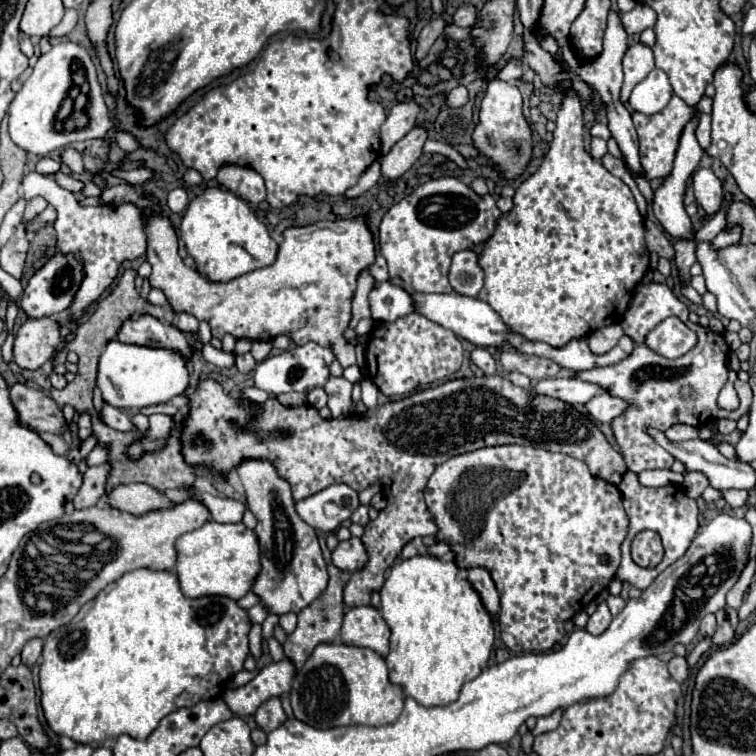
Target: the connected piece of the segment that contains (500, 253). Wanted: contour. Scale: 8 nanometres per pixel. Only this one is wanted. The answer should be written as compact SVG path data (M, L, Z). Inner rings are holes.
M564 94L550 150L540 168L518 186L514 208L500 218L480 254L484 288L478 298L488 302L510 330L524 334L528 340L548 342L550 346L564 346L572 338L582 338L606 324L618 324L628 310L636 284L650 266L644 242L644 218L630 188L586 152L582 132L582 102L576 94Z

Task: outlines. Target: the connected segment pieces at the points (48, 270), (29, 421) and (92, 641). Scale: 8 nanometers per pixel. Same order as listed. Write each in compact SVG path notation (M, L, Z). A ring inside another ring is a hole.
M56 254L52 256L28 282L22 294L22 312L28 318L44 318L54 316L62 310L66 310L72 304L72 298L80 286L80 278L84 278L84 270L76 258L68 258L68 254Z
M16 382L10 386L10 402L18 414L18 422L26 428L52 434L68 430L62 410L42 390L34 390L26 384Z
M134 570L124 574L122 578L118 578L116 582L108 584L96 598L92 608L86 612L86 616L82 620L70 622L54 632L50 632L44 638L44 648L42 648L42 664L40 664L40 706L44 710L44 718L50 726L52 732L56 732L58 736L66 736L78 744L102 744L106 740L118 738L122 734L128 734L136 740L144 740L148 738L158 722L168 716L170 712L176 712L178 708L184 706L194 706L196 702L202 700L212 700L218 698L222 694L222 686L244 668L244 660L248 656L248 632L250 632L250 618L248 612L242 610L232 598L226 596L204 596L204 598L184 598L184 594L180 592L178 586L178 578L174 572L168 570Z

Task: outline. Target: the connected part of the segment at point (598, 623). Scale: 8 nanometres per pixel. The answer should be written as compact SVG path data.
M600 602L598 608L596 608L596 612L588 618L586 630L588 630L590 634L602 634L602 632L608 628L610 620L612 620L612 614L610 614L606 602Z

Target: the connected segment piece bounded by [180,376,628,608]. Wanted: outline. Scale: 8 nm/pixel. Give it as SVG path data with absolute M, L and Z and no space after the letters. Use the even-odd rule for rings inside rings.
M472 376L472 378L454 378L434 388L418 390L412 396L400 400L388 400L382 406L368 408L364 416L346 416L346 418L320 418L314 406L296 406L288 408L282 406L276 398L268 398L262 404L262 410L252 414L250 406L258 406L254 402L242 404L240 398L228 396L220 382L206 378L198 380L194 392L188 396L190 412L184 420L180 442L182 442L182 456L184 462L196 468L208 468L216 474L228 476L244 460L268 460L276 468L278 476L284 478L290 488L294 500L304 500L330 484L342 482L354 490L364 490L372 484L380 484L386 496L386 508L380 510L378 518L372 520L362 536L362 542L368 550L368 564L362 570L356 570L344 586L344 604L348 608L368 606L372 592L378 592L384 584L384 570L394 562L400 554L402 546L416 536L432 536L436 534L436 524L432 522L432 514L424 504L424 486L430 474L446 462L448 458L464 452L472 452L486 446L500 446L500 444L522 444L544 448L550 452L564 452L572 458L586 462L590 472L602 480L608 480L612 472L624 474L626 462L616 452L606 436L598 430L598 426L590 420L590 416L578 412L572 404L562 402L558 398L536 394L532 396L528 390L514 386L508 378L502 376Z

